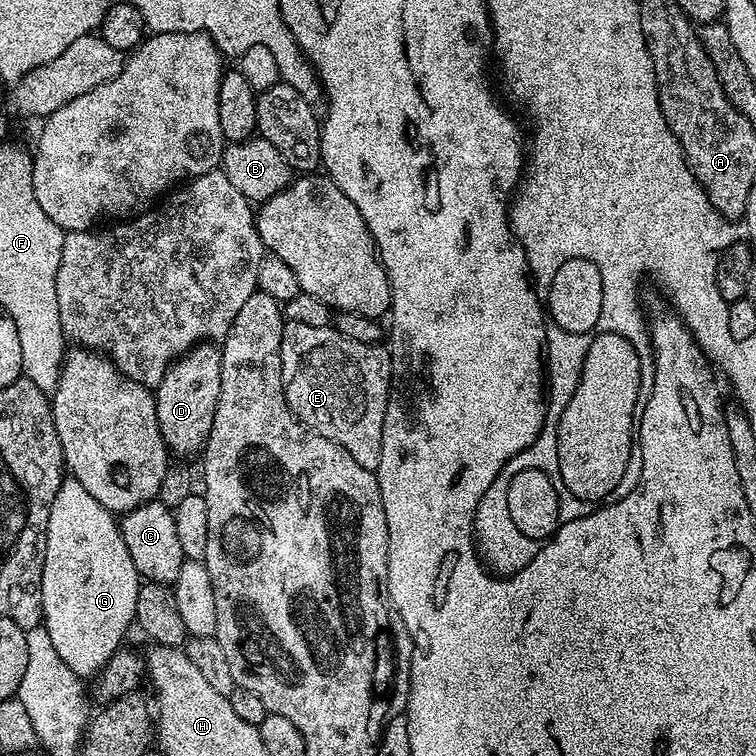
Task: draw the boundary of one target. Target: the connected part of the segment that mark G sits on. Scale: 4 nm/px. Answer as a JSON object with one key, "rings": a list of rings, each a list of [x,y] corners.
{"rings":[[[65,478],[60,481],[60,489],[53,500],[49,514],[48,537],[42,566],[42,625],[49,631],[54,648],[61,654],[68,652],[120,651],[125,643],[124,635],[128,627],[133,627],[136,619],[136,603],[142,578],[126,550],[126,542],[120,533],[117,517],[107,512],[95,498],[87,492],[82,482]]]}

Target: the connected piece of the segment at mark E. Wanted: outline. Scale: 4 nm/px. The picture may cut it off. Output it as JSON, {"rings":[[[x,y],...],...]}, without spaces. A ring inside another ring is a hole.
{"rings":[[[287,321],[282,330],[282,382],[288,408],[307,428],[319,436],[342,446],[366,470],[376,471],[382,458],[382,430],[388,409],[388,394],[392,391],[392,357],[380,344],[354,342],[335,328],[308,326],[303,322]]]}

